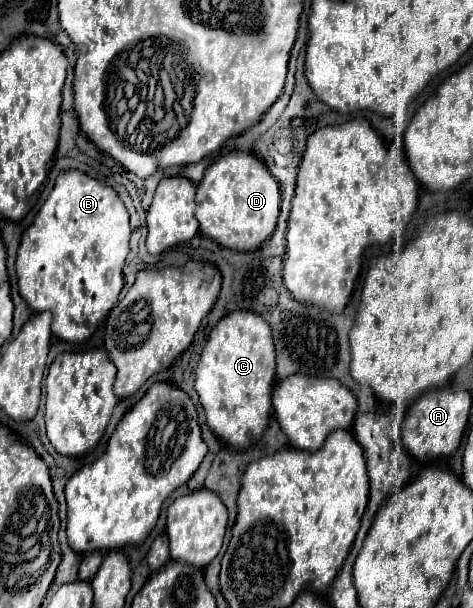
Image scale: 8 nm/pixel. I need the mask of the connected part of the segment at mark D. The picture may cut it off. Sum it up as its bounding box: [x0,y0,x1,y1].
[196,152,280,252]

